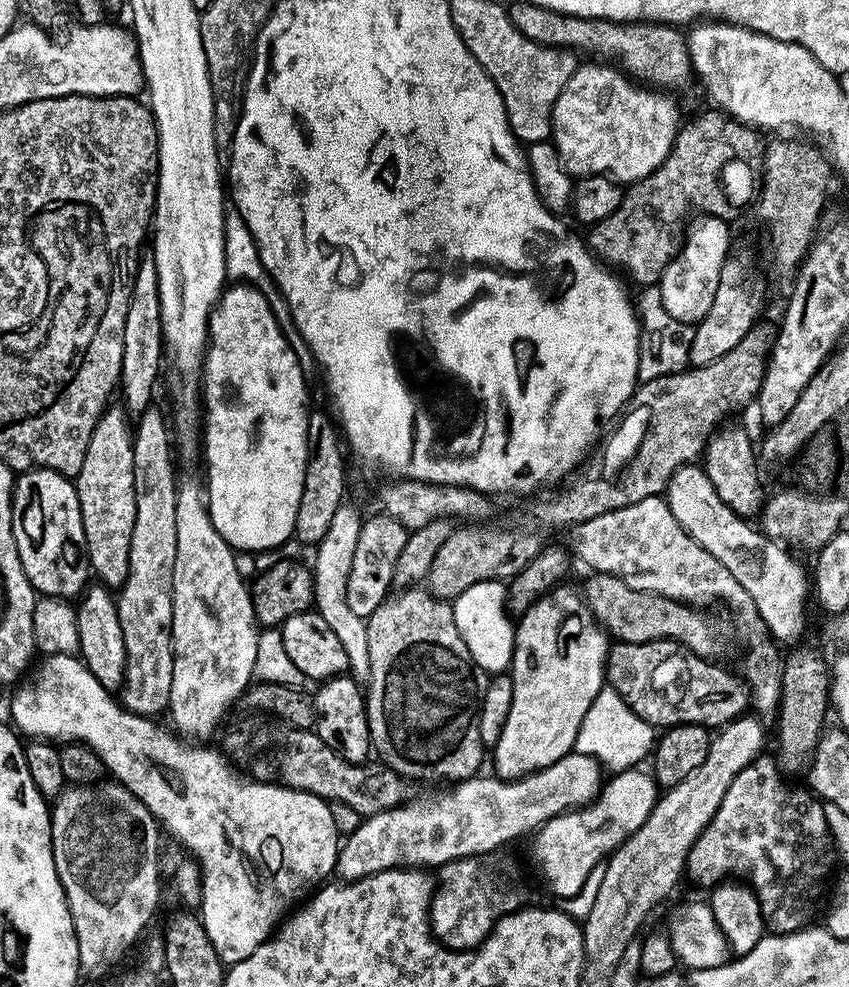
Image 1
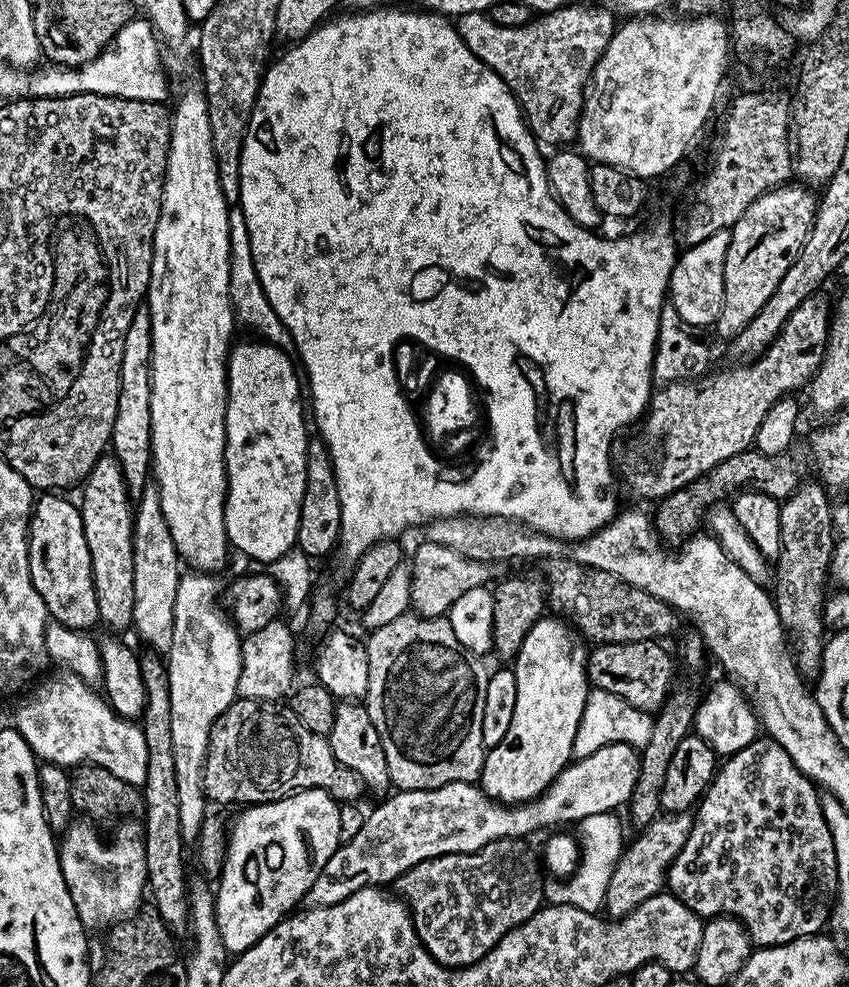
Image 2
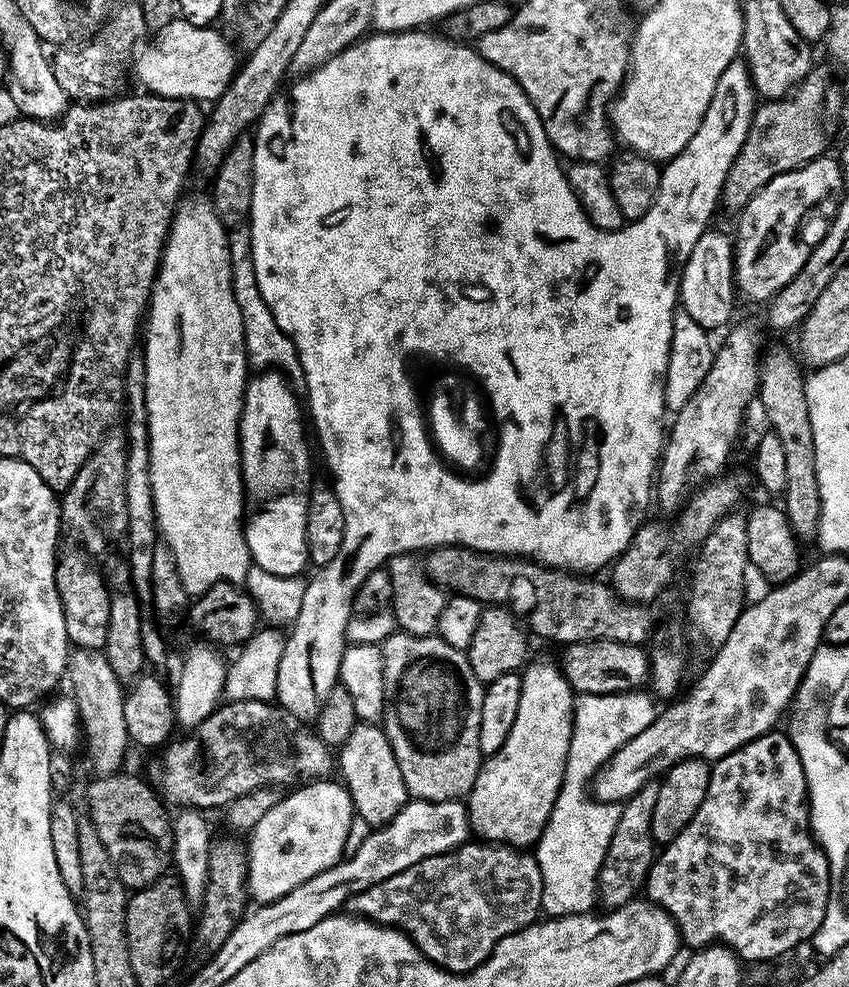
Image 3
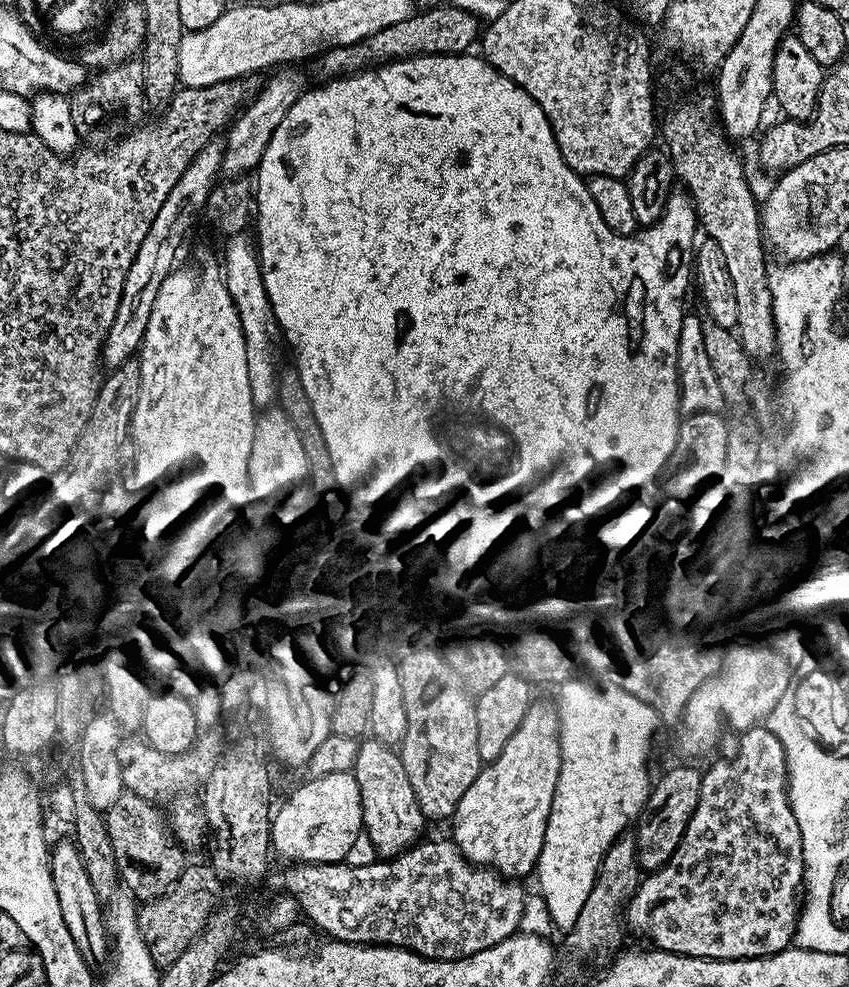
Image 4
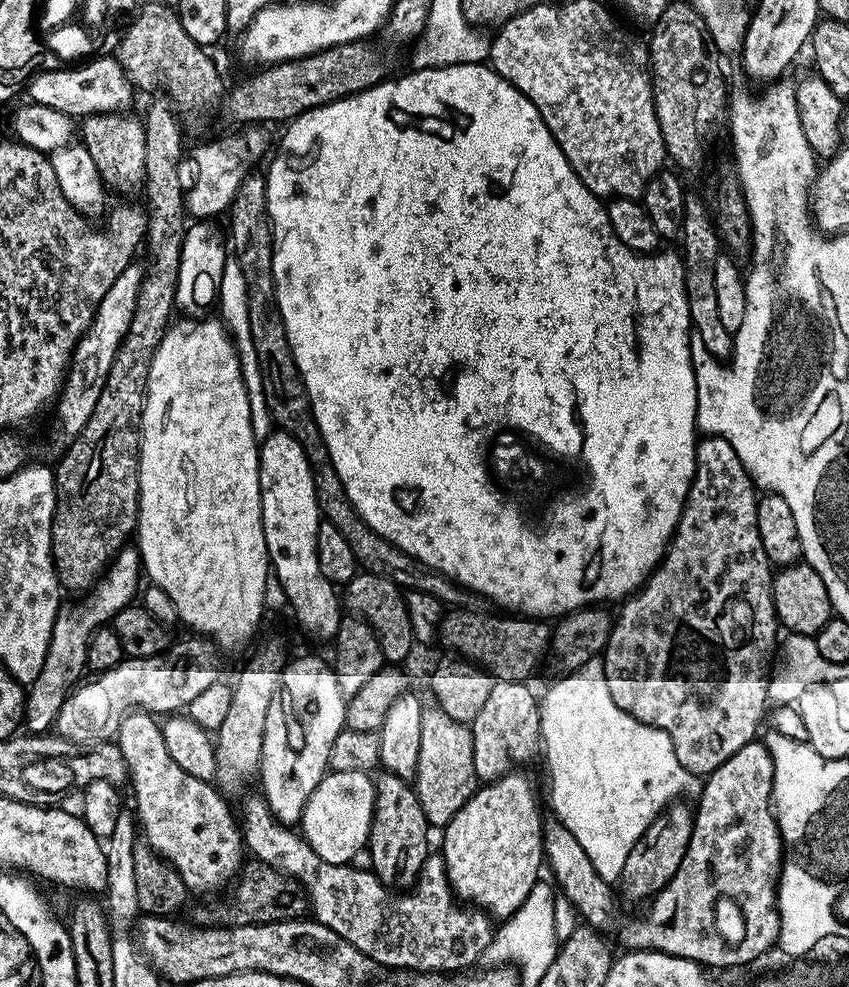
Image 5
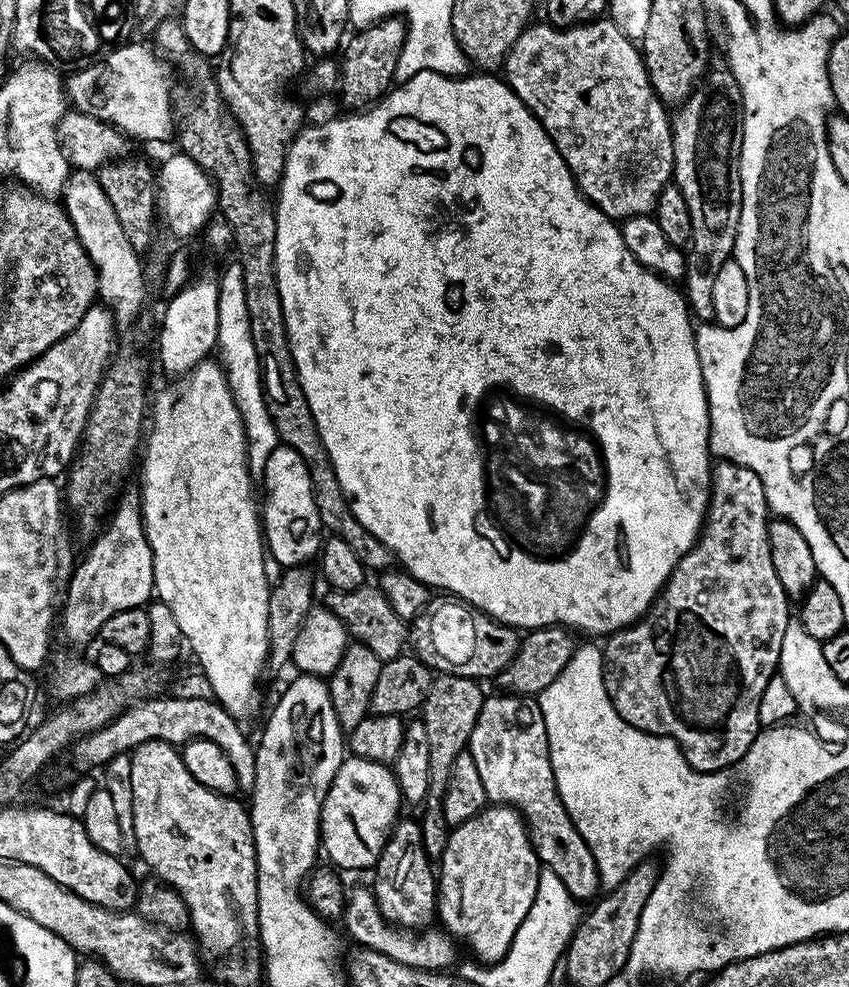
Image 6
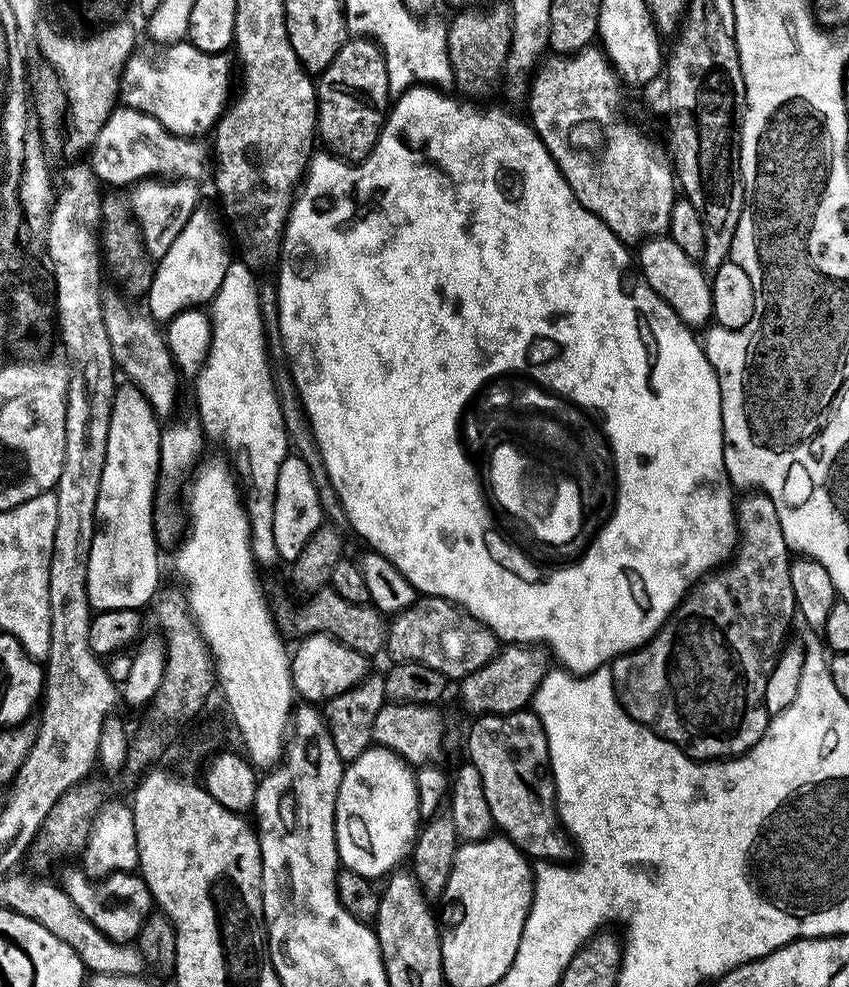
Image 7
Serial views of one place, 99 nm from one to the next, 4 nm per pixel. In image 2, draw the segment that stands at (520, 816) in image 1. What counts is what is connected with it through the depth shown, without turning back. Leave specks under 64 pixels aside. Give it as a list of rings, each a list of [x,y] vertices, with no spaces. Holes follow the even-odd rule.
[[[607,744],[594,754],[586,754],[568,767],[561,770],[558,778],[550,782],[550,786],[533,800],[525,804],[509,806],[498,800],[492,800],[484,789],[476,784],[466,782],[450,782],[446,786],[438,786],[434,790],[393,791],[368,817],[364,825],[352,836],[352,841],[341,843],[336,853],[329,858],[326,866],[322,866],[322,874],[310,886],[304,895],[303,903],[308,908],[325,908],[331,904],[340,904],[350,894],[363,888],[388,886],[395,882],[403,872],[410,870],[428,859],[440,855],[458,854],[459,852],[476,852],[498,839],[508,837],[528,838],[531,832],[540,832],[543,828],[555,829],[557,826],[575,825],[577,822],[603,812],[615,813],[629,803],[635,782],[638,781],[641,753],[631,744]]]

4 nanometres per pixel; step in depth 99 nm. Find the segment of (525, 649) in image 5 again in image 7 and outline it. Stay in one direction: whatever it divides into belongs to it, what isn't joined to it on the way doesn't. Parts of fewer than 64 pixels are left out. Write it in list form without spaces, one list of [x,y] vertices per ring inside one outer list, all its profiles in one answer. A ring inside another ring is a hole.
[[[421,595],[408,608],[391,617],[386,648],[396,655],[397,661],[417,660],[437,668],[446,678],[462,678],[492,660],[498,651],[498,641],[482,621],[475,620],[452,601],[441,596]]]

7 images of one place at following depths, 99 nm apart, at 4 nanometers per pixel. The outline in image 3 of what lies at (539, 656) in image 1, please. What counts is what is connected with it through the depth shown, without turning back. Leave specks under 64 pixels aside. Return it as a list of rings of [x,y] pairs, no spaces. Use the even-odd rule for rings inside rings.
[[[544,660],[531,664],[523,669],[520,677],[522,694],[518,698],[518,715],[514,718],[514,727],[498,751],[481,763],[478,778],[466,797],[471,831],[475,835],[477,832],[481,841],[508,845],[519,850],[528,850],[535,845],[550,818],[550,810],[564,781],[574,715],[574,693],[563,671],[555,663],[547,664]]]

